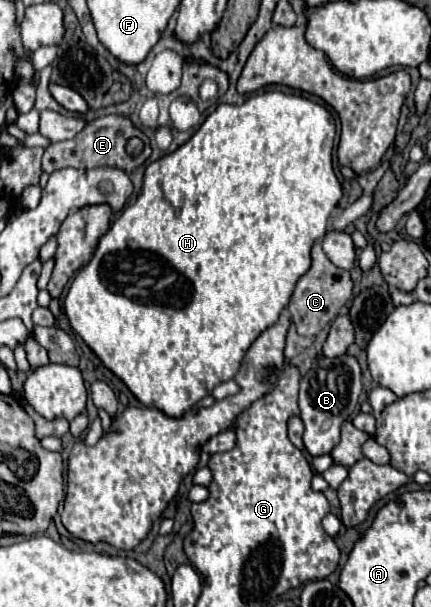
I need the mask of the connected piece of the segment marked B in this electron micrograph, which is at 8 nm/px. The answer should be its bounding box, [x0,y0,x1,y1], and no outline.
[299,353,363,455]

